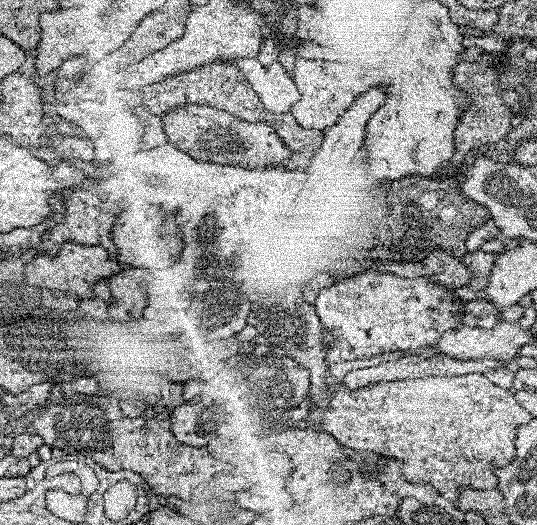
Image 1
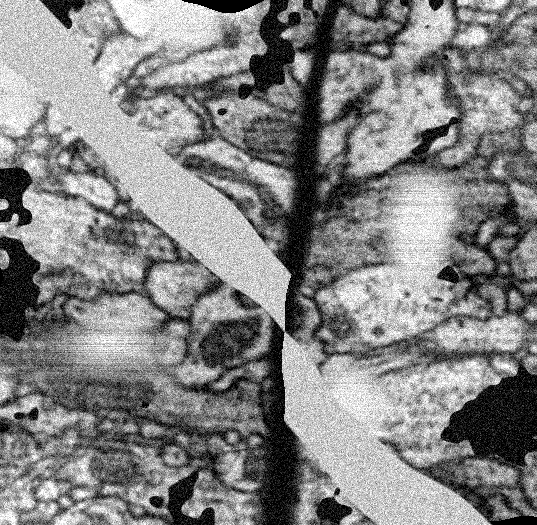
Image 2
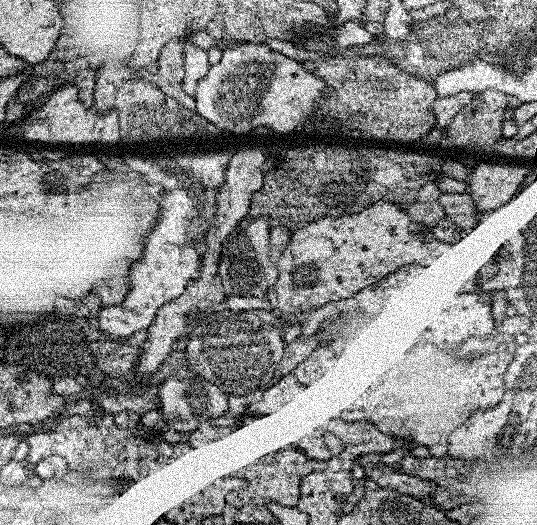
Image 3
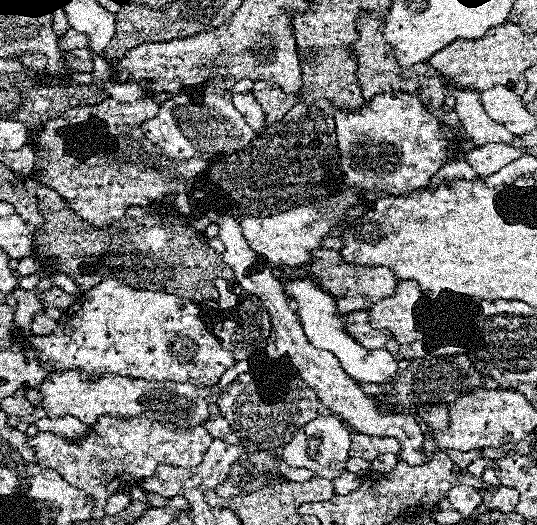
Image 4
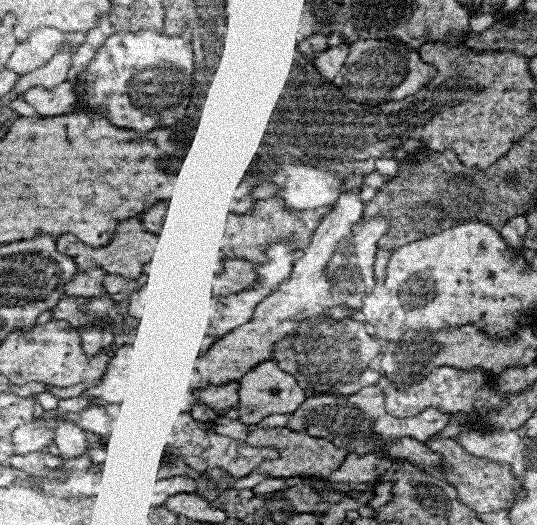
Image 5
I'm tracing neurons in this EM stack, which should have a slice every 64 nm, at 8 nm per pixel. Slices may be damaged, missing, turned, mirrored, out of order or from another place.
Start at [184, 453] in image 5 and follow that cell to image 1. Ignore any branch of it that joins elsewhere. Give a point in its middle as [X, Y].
[93, 426]

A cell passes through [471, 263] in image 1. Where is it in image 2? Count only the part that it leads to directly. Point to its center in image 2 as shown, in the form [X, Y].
[500, 246]

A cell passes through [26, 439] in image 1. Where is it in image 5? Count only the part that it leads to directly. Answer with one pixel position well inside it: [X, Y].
[307, 294]

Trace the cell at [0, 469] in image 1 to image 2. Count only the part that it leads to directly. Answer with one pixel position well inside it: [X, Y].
[44, 512]

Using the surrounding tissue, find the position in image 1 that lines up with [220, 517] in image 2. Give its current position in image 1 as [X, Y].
[174, 471]

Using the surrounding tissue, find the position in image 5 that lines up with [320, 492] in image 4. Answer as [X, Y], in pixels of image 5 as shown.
[260, 437]

